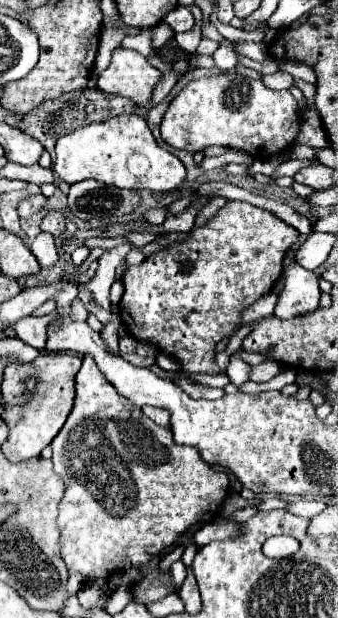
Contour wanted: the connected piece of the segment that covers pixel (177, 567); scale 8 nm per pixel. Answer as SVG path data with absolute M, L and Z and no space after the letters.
M175 561L173 565L171 565L171 569L169 569L169 575L171 575L171 583L173 583L173 587L175 587L175 591L179 591L179 587L181 587L181 583L183 583L183 579L185 579L185 565L181 563L181 561Z

